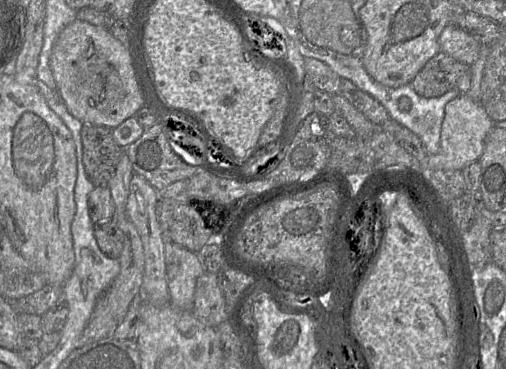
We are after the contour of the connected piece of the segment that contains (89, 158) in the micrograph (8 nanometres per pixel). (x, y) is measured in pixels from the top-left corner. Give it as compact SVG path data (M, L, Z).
M84 124L81 130L83 164L88 178L95 186L108 186L124 148L116 142L113 129Z

